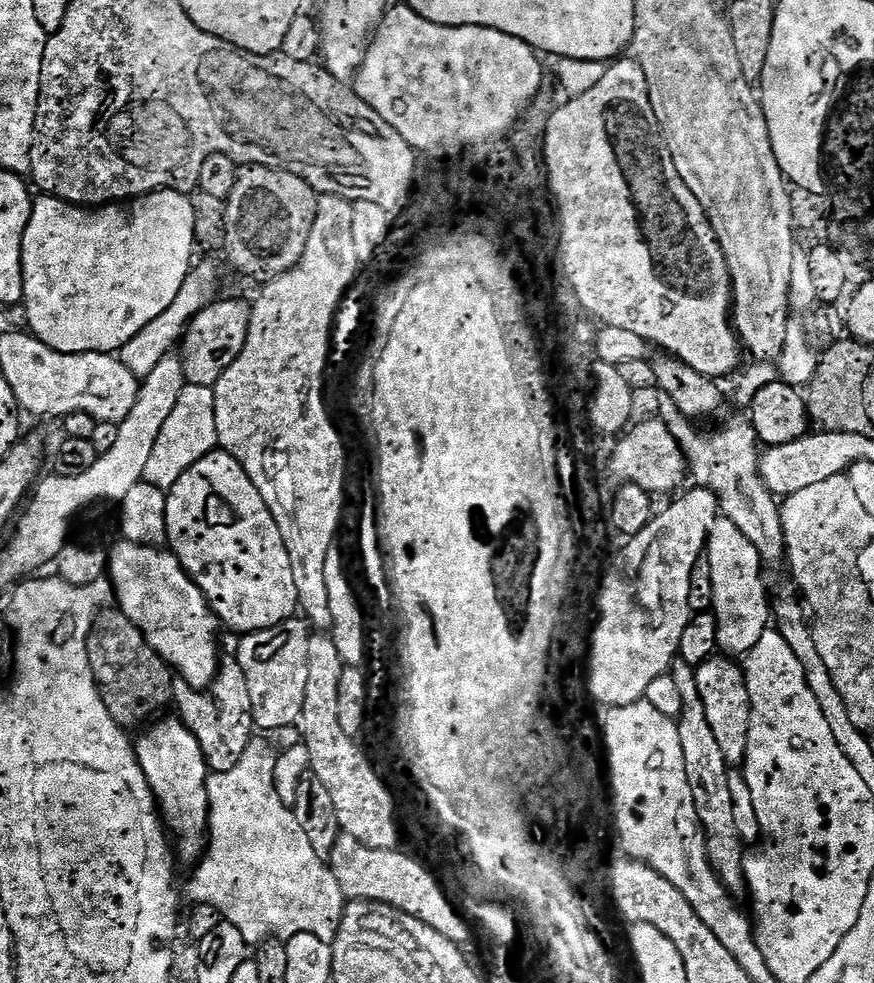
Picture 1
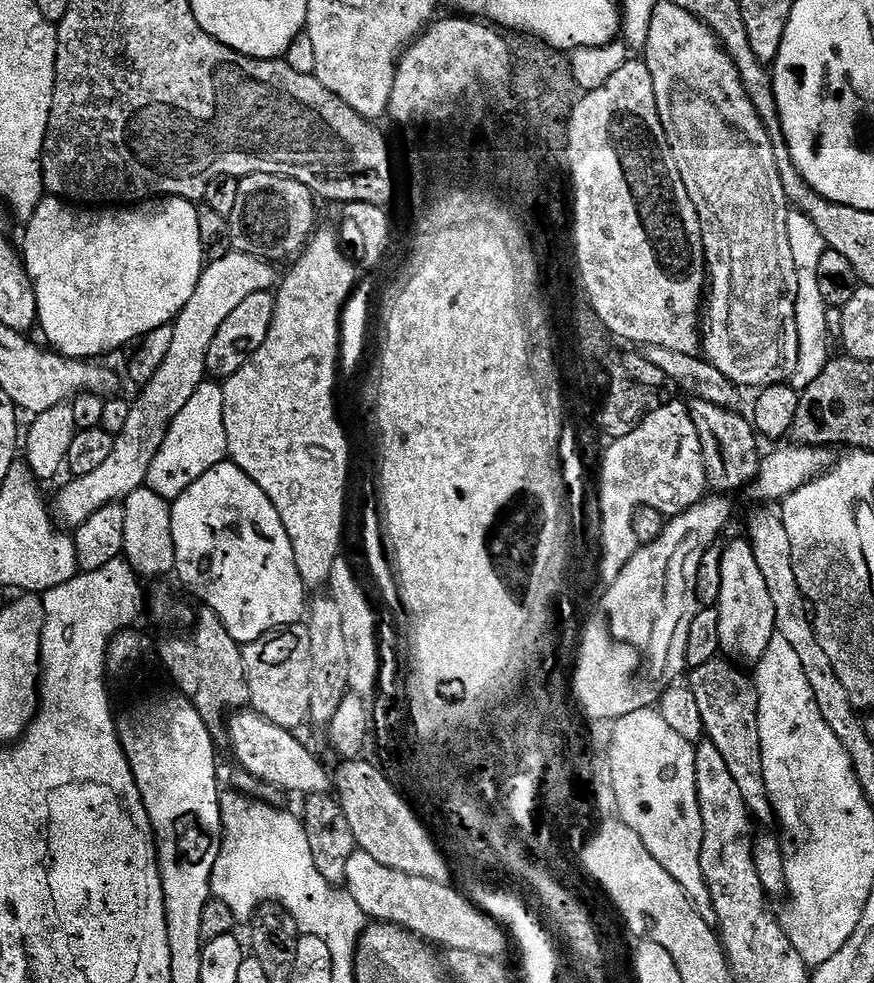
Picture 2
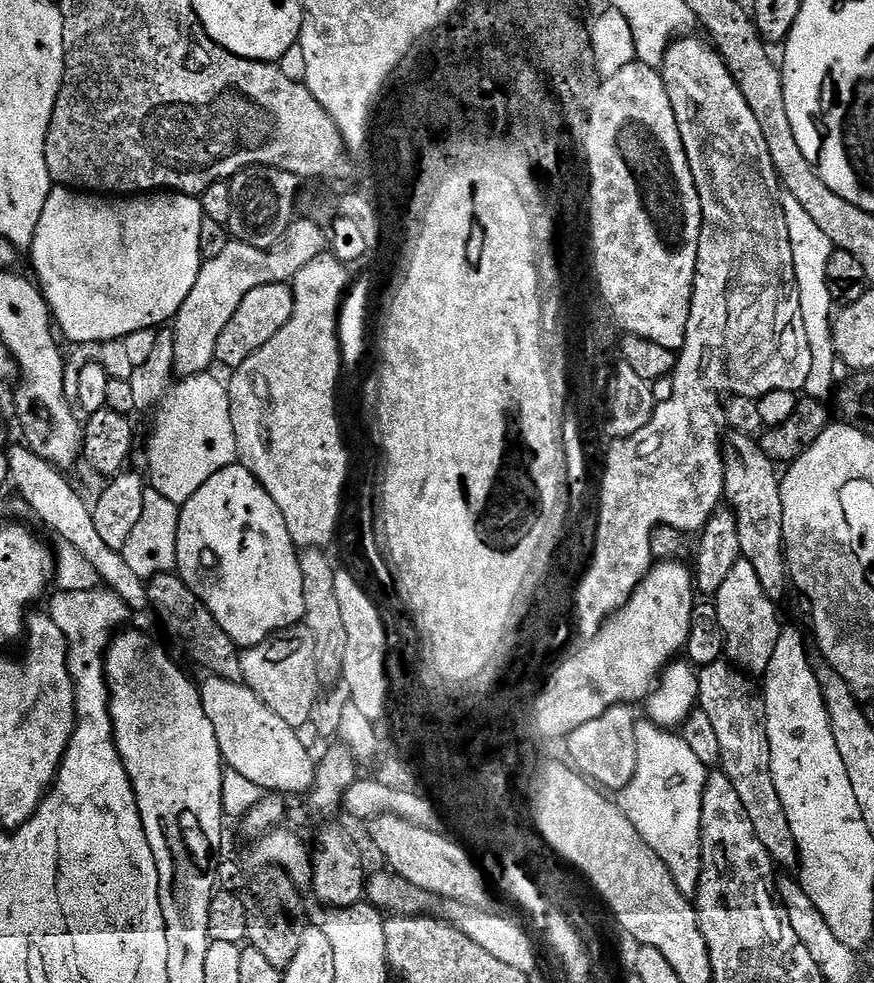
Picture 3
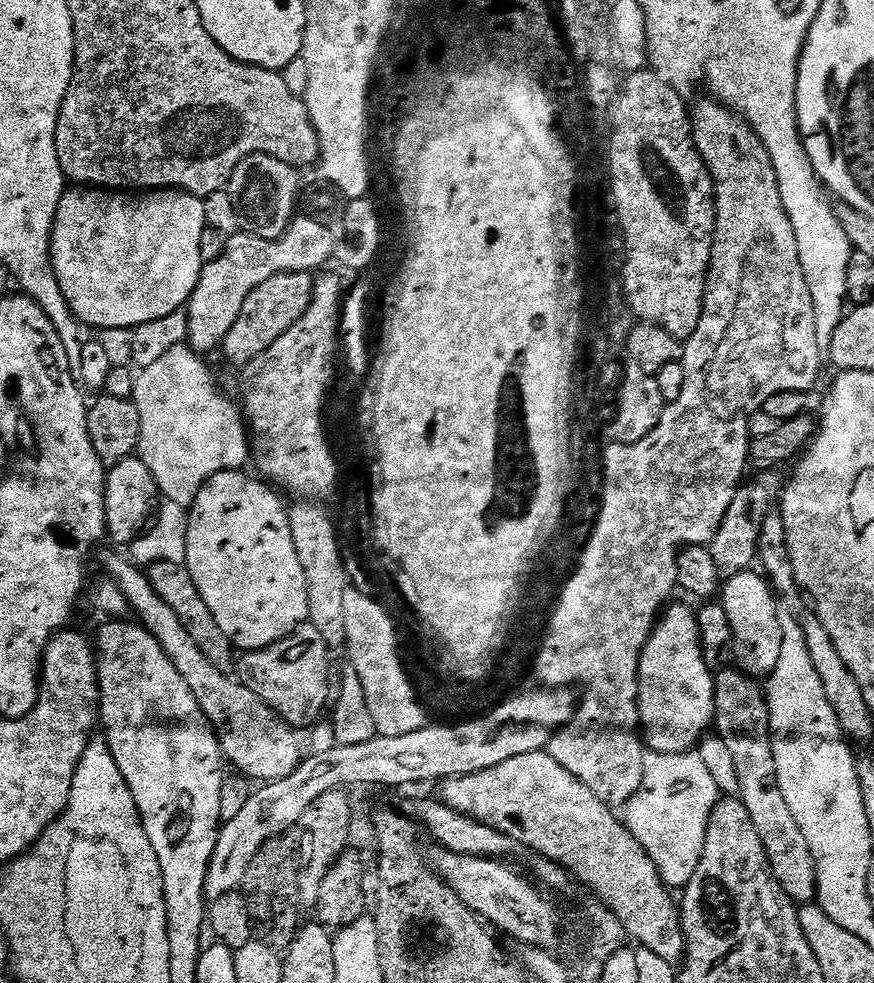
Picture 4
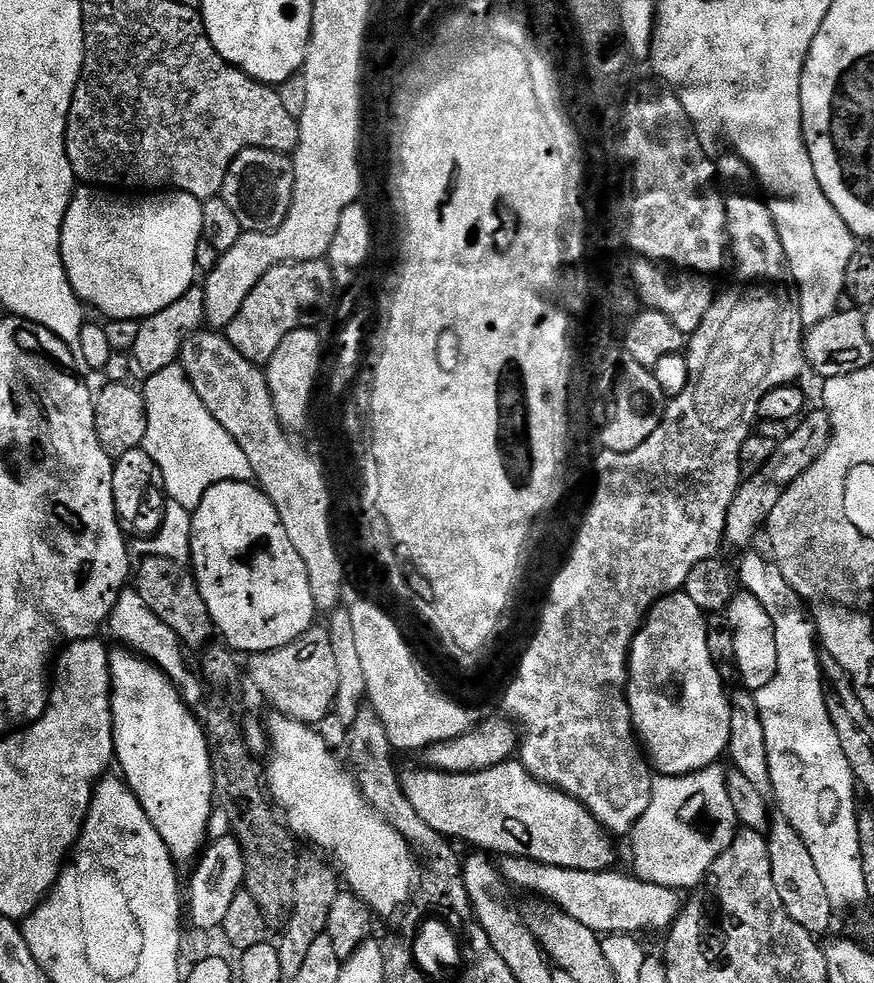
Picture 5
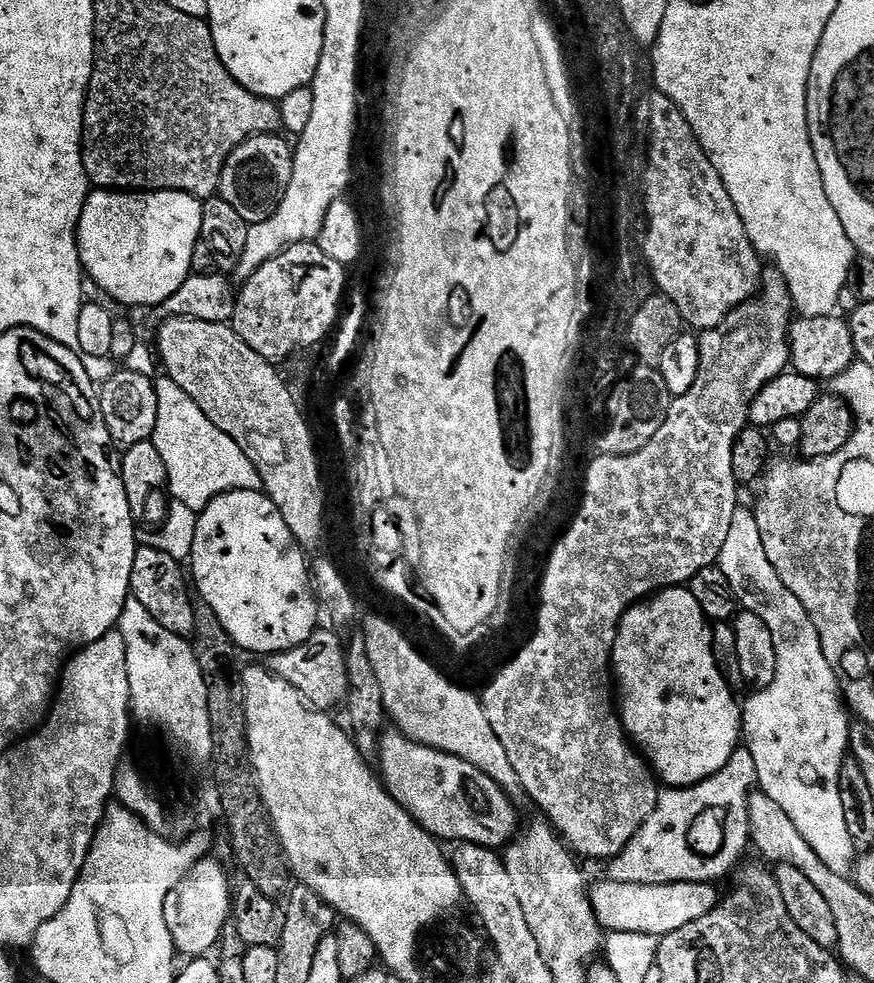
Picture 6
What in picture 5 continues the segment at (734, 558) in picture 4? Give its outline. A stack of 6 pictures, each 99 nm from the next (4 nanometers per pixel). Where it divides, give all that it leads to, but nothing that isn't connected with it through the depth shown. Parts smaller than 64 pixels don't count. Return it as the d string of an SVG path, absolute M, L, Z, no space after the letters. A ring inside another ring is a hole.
M817 410L805 411L802 418L795 421L794 427L789 431L788 436L781 440L775 441L776 448L767 453L764 457L764 465L753 475L745 476L741 479L740 488L734 494L734 498L730 502L730 510L726 514L726 530L724 531L724 544L732 548L744 548L740 550L748 550L753 547L752 539L756 535L761 535L762 529L767 525L770 514L774 510L774 506L778 506L778 498L782 498L782 494L786 491L796 479L802 474L806 474L806 470L810 470L810 466L814 466L814 462L818 462L818 458L826 450L828 441L832 438L832 423L827 412Z

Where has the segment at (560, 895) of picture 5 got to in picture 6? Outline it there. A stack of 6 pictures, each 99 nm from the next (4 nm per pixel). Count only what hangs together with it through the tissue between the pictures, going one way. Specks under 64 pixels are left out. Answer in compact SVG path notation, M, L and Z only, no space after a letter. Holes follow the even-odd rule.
M602 878L591 883L588 899L603 931L622 936L659 938L698 921L714 910L722 899L711 881L664 884L622 883Z

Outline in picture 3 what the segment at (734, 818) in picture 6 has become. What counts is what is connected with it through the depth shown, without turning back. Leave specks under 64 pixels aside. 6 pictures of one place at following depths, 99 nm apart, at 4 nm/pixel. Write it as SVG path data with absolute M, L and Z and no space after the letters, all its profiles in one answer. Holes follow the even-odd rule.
M640 722L636 725L636 769L630 782L622 790L622 807L626 818L638 830L638 834L662 858L666 870L670 870L670 878L674 878L674 886L682 890L682 894L691 897L700 885L702 858L700 857L700 823L702 822L702 794L708 781L709 769L686 746L683 735L667 728L659 728L651 722Z

